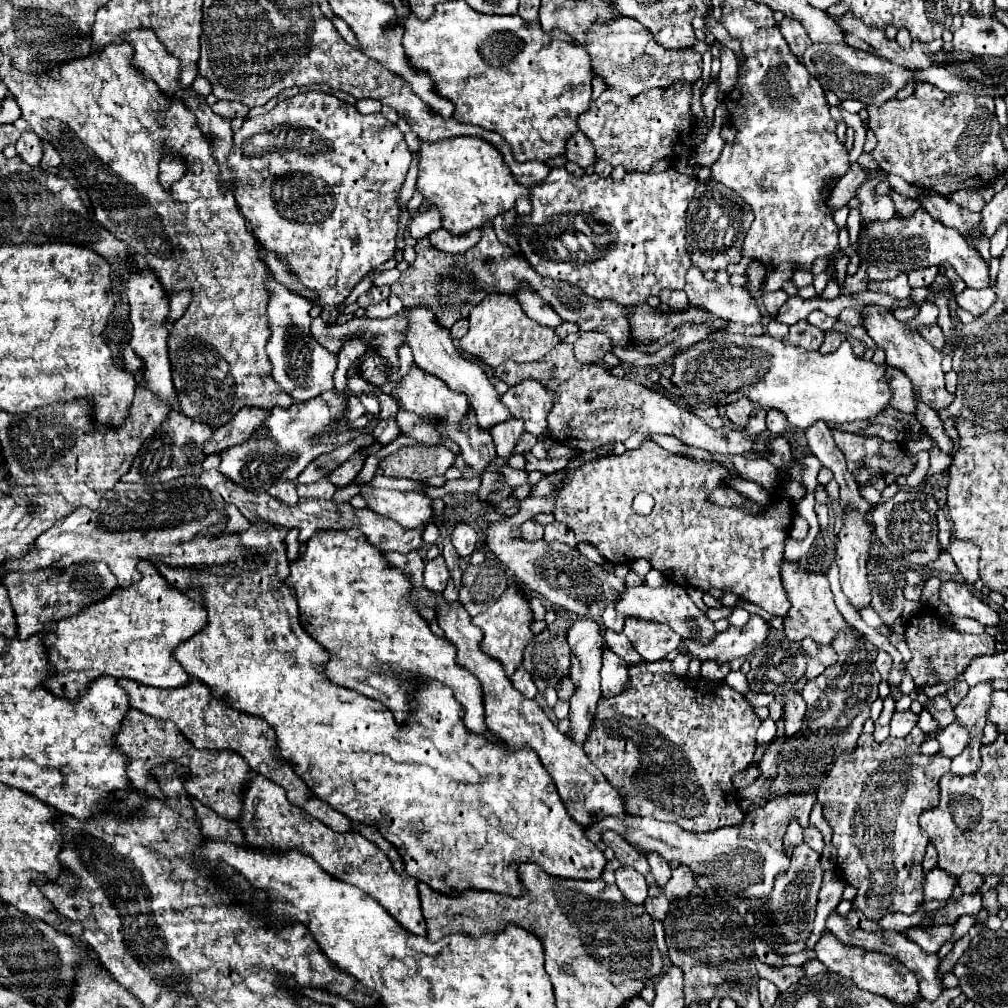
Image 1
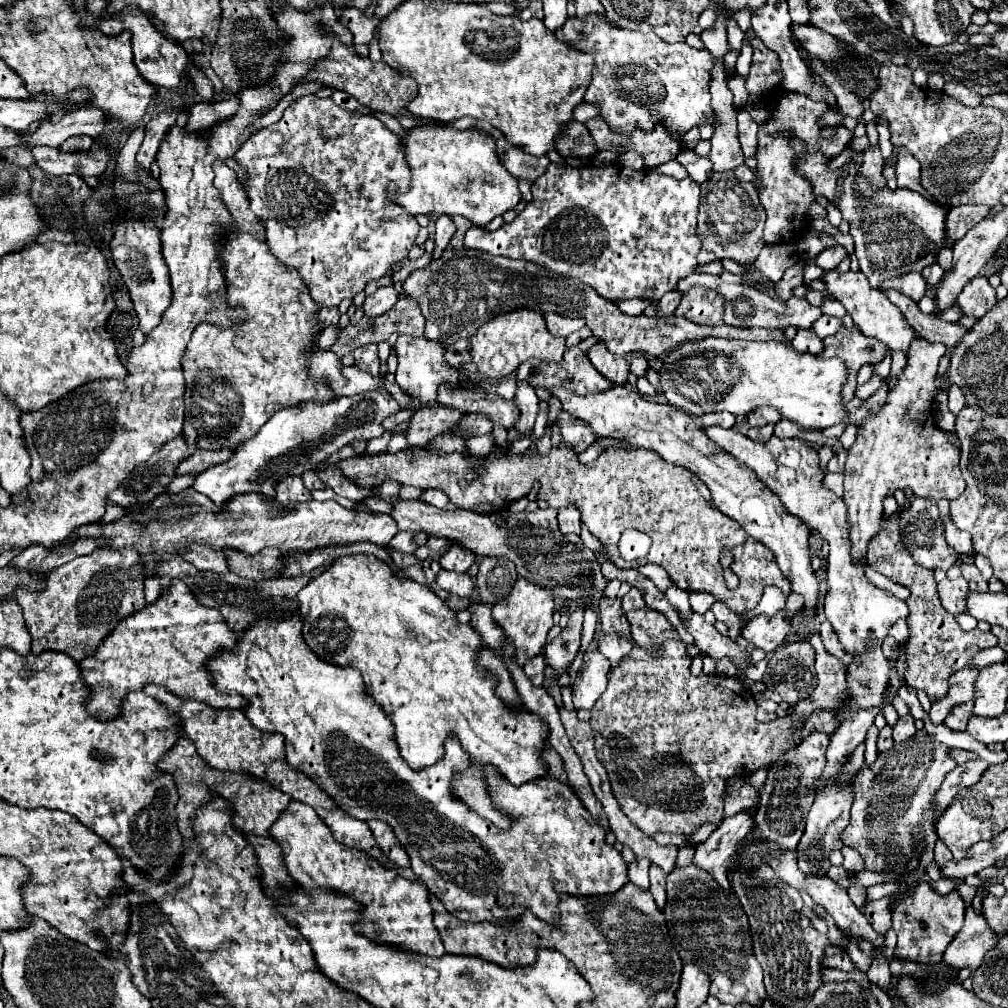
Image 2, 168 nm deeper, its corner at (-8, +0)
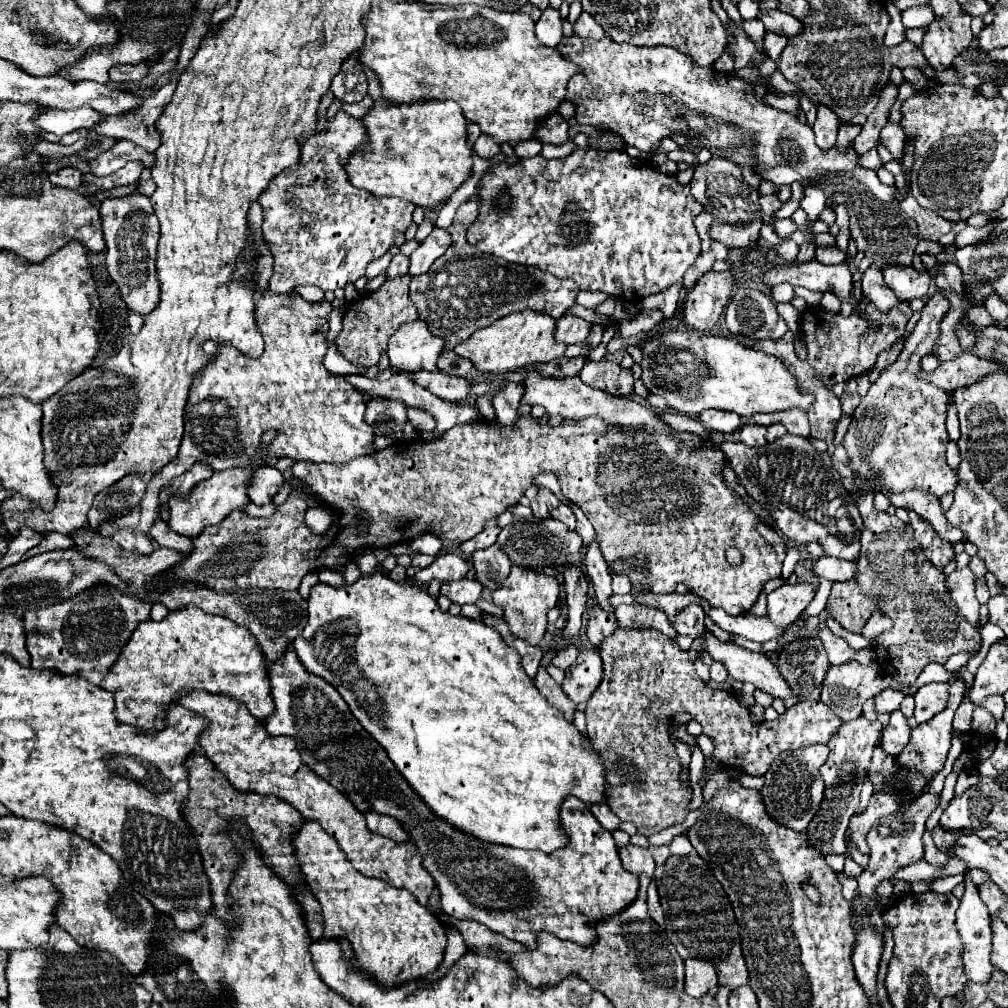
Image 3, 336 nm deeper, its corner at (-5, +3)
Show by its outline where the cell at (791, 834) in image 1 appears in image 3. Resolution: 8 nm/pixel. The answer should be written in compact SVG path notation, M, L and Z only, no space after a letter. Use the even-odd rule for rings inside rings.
M812 744L806 748L800 748L794 752L794 756L786 758L784 764L774 764L770 770L764 774L764 786L760 790L762 802L766 806L768 816L794 830L794 832L804 832L810 820L814 818L818 804L822 802L822 778L818 768L826 762L828 756L828 746L826 744Z

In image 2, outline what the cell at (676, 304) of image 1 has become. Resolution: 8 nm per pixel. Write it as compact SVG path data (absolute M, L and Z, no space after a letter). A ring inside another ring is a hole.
M669 291L663 295L663 299L657 303L657 315L661 317L669 317L675 313L675 309L679 307L681 301L681 293L679 291Z

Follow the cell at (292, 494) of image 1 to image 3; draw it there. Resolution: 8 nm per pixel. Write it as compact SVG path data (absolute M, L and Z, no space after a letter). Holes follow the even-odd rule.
M274 466L258 468L258 476L254 476L254 488L250 488L250 500L258 506L270 504L284 482L284 474Z

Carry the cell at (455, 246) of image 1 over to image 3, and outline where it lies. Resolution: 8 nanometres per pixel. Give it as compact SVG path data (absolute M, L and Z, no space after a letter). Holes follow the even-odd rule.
M588 143L585 150L576 148L570 156L566 158L558 158L558 160L546 160L542 156L534 156L534 158L524 158L520 160L516 166L508 166L506 162L492 166L490 172L480 180L480 214L478 220L468 228L468 242L472 246L476 246L480 252L488 252L494 256L500 256L508 262L516 262L516 264L526 264L526 266L538 266L544 272L550 272L558 278L570 278L578 284L580 290L602 290L614 298L620 298L624 302L630 302L634 298L644 298L650 294L656 294L672 284L676 284L678 280L682 280L684 272L694 264L696 256L700 254L700 236L696 232L694 226L694 218L702 212L702 204L690 194L690 186L688 184L680 184L676 180L676 174L662 174L652 166L646 166L644 161L630 157L624 151L611 150L602 152L602 149ZM506 186L512 192L512 206L508 210L498 210L494 208L494 198L498 196L498 190Z

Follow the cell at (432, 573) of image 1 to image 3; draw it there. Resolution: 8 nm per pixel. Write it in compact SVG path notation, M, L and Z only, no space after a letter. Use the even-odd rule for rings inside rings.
M462 578L462 580L454 580L454 582L448 582L448 584L442 584L440 592L444 596L448 596L452 602L462 606L462 604L474 604L480 598L482 586L478 584L478 580Z

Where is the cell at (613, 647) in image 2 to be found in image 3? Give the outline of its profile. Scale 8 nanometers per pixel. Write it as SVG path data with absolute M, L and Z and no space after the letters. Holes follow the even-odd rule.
M594 608L590 612L590 620L588 620L588 630L586 630L586 636L588 640L594 644L594 648L598 650L602 640L606 636L612 636L616 632L618 624L616 624L616 618L612 612L604 612L602 608Z

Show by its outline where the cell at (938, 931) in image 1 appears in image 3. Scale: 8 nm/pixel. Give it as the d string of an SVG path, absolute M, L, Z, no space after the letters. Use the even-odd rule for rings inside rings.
M966 876L966 890L960 900L960 908L956 910L956 928L962 938L962 960L964 960L964 974L972 982L986 982L990 980L990 972L994 966L990 964L990 952L992 952L992 918L988 914L988 908L982 904L976 886L972 884L970 876Z

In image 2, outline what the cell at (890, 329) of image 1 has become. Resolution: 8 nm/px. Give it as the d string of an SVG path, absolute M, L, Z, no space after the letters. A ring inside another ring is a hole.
M837 269L825 271L823 283L827 285L829 295L843 303L843 307L853 317L853 323L861 329L863 335L883 341L889 349L903 349L903 351L909 349L909 343L913 341L913 337L917 337L917 333L907 325L901 311L895 305L891 305L889 299L879 289L873 289L869 285L867 277L861 271L859 273L853 273L853 271L839 273Z

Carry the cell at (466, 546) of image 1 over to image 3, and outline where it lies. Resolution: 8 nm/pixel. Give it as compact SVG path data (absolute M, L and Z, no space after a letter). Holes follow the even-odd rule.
M446 552L446 554L436 556L436 560L434 560L428 568L420 570L420 572L416 574L416 580L418 580L418 586L426 588L432 578L436 578L436 580L440 580L440 582L462 580L468 570L470 570L470 566L468 566L468 562L466 562L464 558L460 558L460 556L454 554L454 552Z

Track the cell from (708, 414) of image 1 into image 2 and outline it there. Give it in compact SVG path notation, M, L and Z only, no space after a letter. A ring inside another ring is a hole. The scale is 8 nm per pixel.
M707 413L701 417L703 425L705 427L711 427L711 425L721 425L725 429L731 429L735 425L735 417L731 413Z

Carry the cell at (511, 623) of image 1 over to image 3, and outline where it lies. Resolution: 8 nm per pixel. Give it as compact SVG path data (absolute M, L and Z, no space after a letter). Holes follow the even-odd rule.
M512 566L510 576L498 590L492 592L492 598L496 606L504 608L504 620L508 622L512 634L530 646L536 646L546 632L546 612L556 606L558 592L558 582L552 576L542 576L538 572L528 572L528 568Z

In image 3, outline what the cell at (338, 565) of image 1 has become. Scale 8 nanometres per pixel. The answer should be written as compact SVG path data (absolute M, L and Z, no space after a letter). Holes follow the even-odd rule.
M378 570L374 574L360 576L354 584L344 584L338 588L318 582L316 586L312 586L308 596L308 624L304 632L298 636L298 640L294 640L294 648L298 652L298 658L306 666L306 670L334 684L334 688L350 706L356 720L386 748L390 760L396 764L402 776L410 782L410 786L422 796L422 800L426 800L426 804L434 808L434 814L444 816L454 826L458 826L464 832L470 832L472 836L498 842L498 844L526 848L526 850L554 852L566 846L566 836L560 830L560 820L558 820L558 808L562 800L566 796L578 796L586 804L596 804L606 800L602 760L592 750L590 742L572 724L564 720L562 712L548 706L546 698L536 690L534 682L526 676L524 668L520 666L518 652L506 646L500 634L494 628L482 624L482 620L470 620L464 616L452 616L444 612L438 606L438 602L420 586L394 582L392 578L380 574Z

